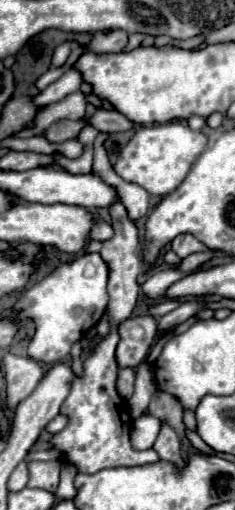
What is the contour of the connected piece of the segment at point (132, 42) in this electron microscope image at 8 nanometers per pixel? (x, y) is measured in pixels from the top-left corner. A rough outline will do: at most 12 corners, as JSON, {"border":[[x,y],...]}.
{"border":[[142,33],[129,36],[126,49],[153,45],[155,37]]}

